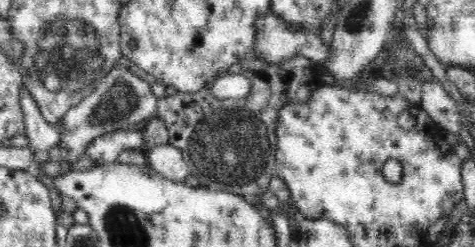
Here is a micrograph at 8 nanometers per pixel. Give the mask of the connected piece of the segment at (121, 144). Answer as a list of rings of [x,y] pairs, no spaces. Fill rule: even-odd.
[[[143,126],[136,129],[119,129],[119,131],[113,131],[113,133],[107,133],[107,135],[101,135],[89,143],[86,147],[86,155],[95,163],[96,166],[105,165],[105,163],[117,162],[117,156],[123,150],[135,150],[141,149],[144,144],[144,132]]]

